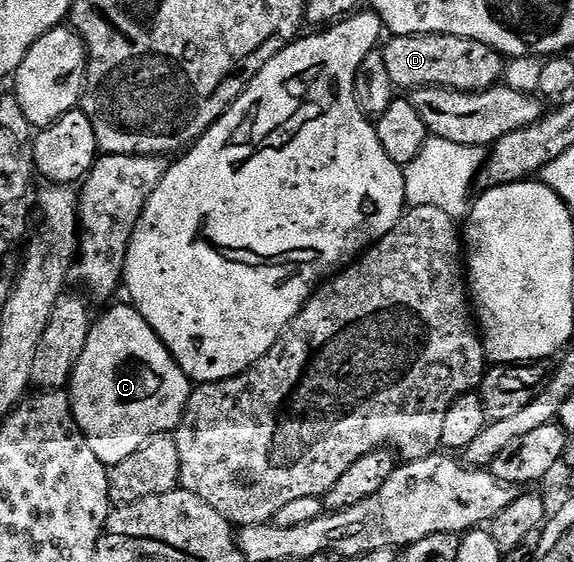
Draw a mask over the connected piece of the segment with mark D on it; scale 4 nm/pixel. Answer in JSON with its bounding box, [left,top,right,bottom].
[383,35,506,91]

